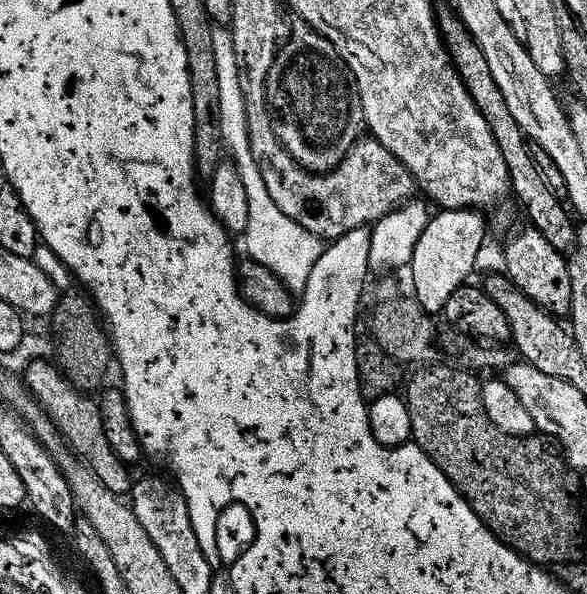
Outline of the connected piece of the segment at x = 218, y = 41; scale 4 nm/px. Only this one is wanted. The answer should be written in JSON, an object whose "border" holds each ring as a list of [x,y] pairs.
{"border":[[[213,26],[212,48],[219,88],[219,127],[224,148],[239,171],[247,196],[247,227],[243,234],[246,256],[260,265],[268,267],[290,292],[304,289],[320,255],[323,255],[322,240],[300,227],[293,219],[283,214],[264,186],[258,163],[251,153],[247,135],[246,108],[243,104],[242,88],[239,84],[238,60],[235,58],[234,37],[226,26]]]}

